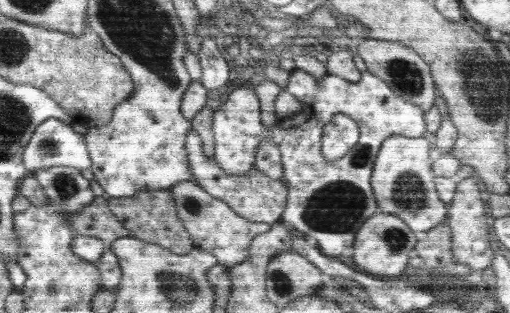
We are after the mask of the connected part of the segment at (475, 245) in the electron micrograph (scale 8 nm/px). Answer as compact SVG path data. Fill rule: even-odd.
M470 176L457 180L454 199L449 204L449 218L447 224L451 227L453 259L459 264L465 264L472 273L482 273L491 266L493 250L490 248L485 204L481 201L481 193L477 180Z

